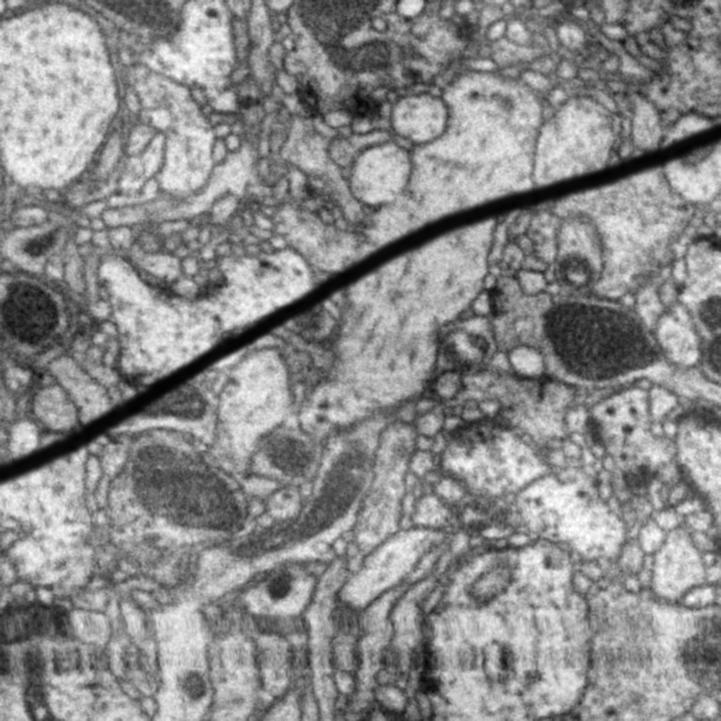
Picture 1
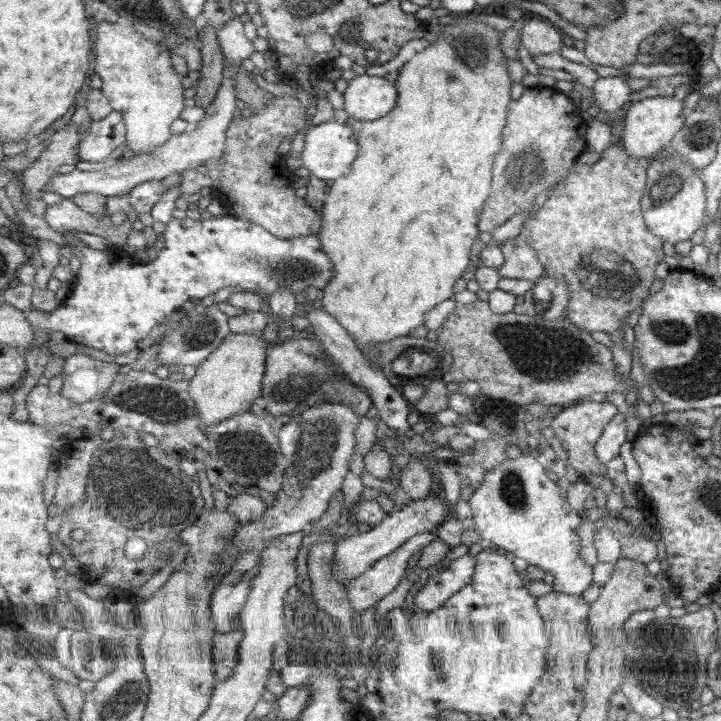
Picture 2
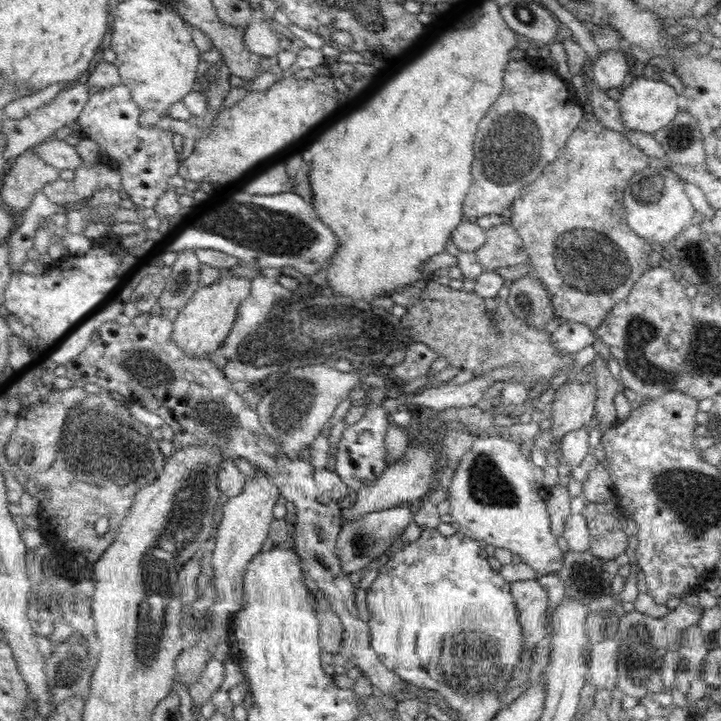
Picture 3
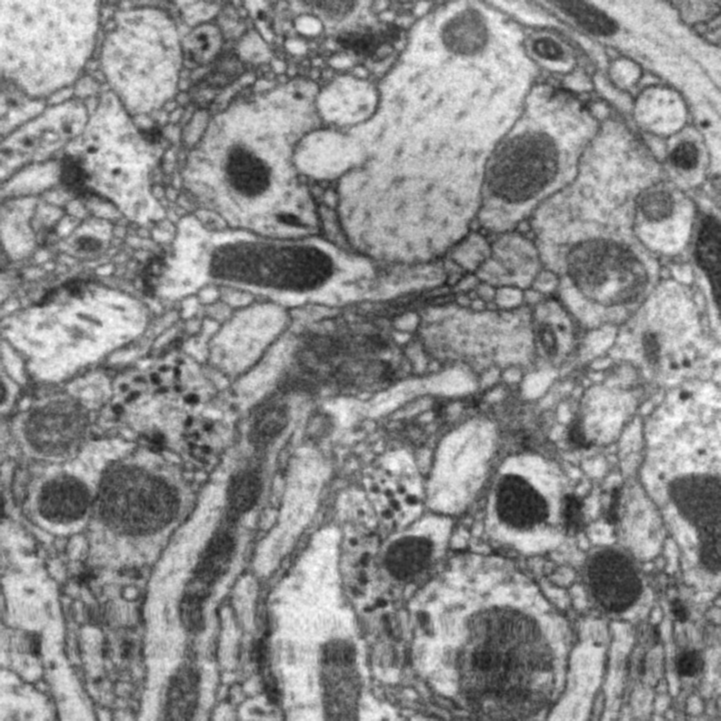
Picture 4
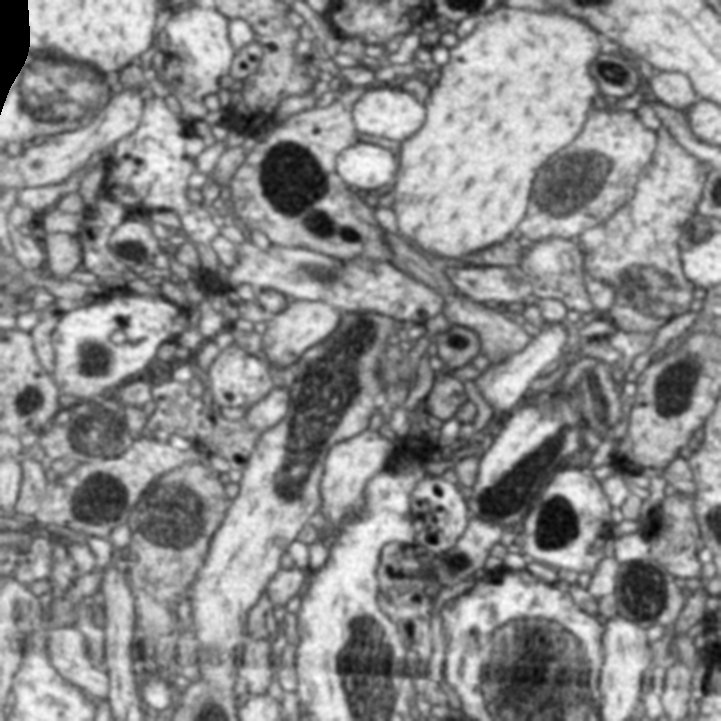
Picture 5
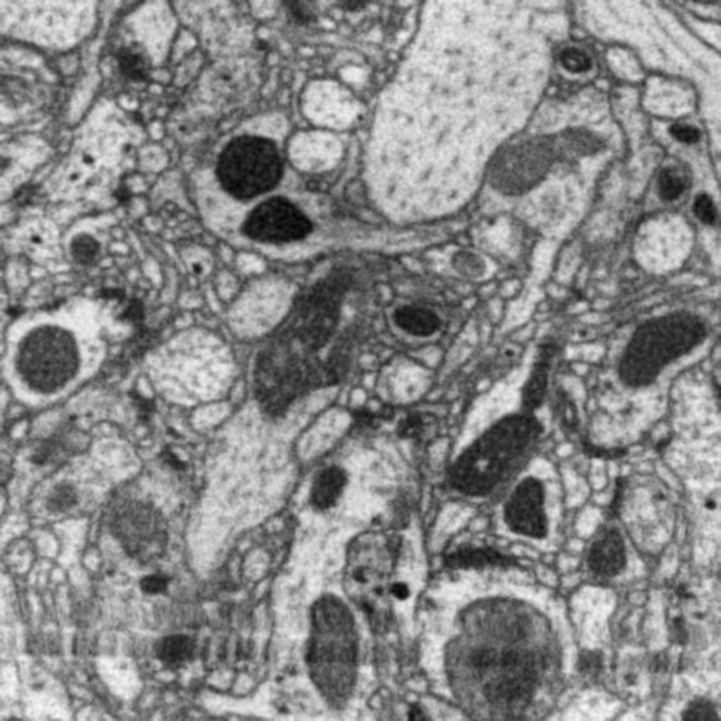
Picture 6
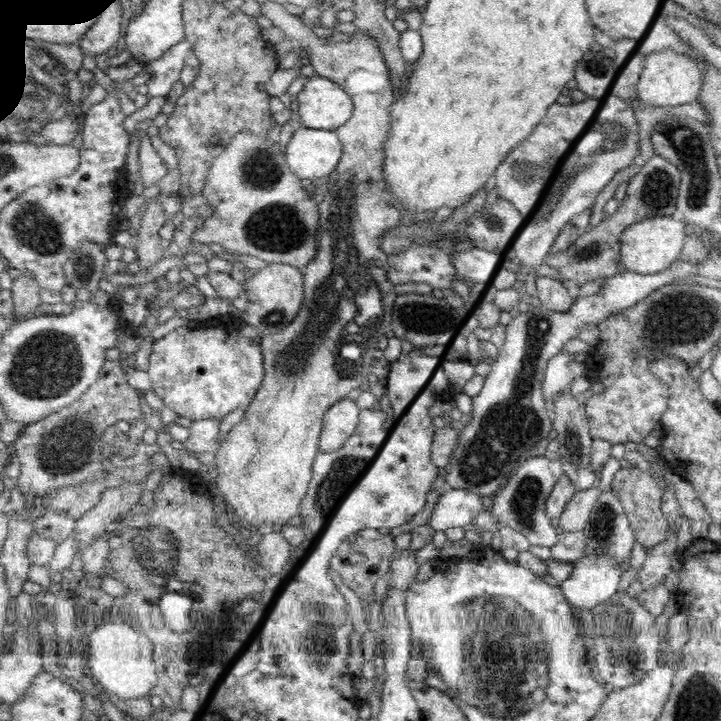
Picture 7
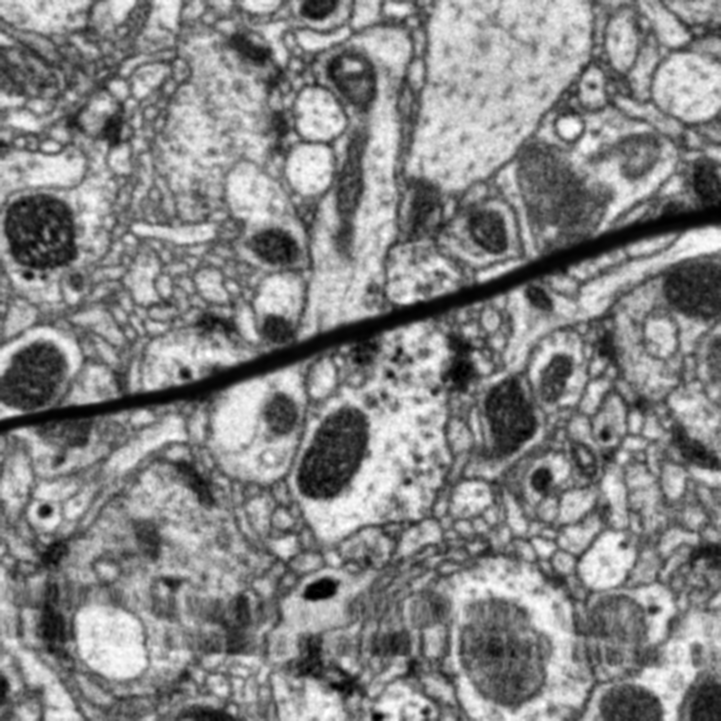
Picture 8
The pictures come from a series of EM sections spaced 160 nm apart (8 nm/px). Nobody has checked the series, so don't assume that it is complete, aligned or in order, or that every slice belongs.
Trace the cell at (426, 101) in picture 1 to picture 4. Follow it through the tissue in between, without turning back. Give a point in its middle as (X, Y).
(346, 101)

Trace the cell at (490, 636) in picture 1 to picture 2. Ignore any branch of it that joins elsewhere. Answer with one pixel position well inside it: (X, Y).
(484, 651)

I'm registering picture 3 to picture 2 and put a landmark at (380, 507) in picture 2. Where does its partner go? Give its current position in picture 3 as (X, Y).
(350, 481)

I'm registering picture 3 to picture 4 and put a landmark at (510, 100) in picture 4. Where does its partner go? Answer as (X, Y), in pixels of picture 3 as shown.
(495, 73)

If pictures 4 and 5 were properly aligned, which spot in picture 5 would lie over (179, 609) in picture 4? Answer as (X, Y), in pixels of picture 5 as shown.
(212, 615)

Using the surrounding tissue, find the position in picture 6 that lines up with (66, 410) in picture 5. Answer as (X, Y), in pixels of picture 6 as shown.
(26, 408)

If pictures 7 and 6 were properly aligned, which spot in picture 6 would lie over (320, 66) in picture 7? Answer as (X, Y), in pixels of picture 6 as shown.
(316, 63)

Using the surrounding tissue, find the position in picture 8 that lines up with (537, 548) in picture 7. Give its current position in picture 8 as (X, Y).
(541, 543)

